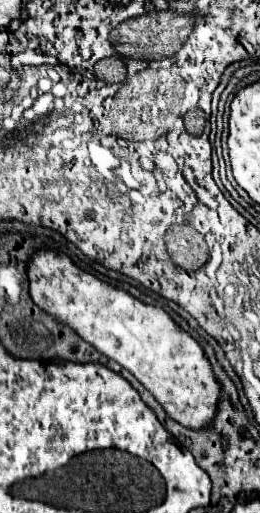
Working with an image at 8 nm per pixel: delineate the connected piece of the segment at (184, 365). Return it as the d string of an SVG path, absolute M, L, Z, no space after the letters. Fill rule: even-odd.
M53 250L35 252L31 262L27 264L27 272L29 272L29 282L31 282L31 288L29 288L31 300L39 308L43 308L43 312L47 312L49 316L55 316L59 324L71 326L71 330L75 330L95 350L115 360L123 368L127 368L155 396L155 400L165 408L165 412L175 422L189 426L193 430L199 430L201 426L207 426L207 422L213 420L221 386L217 378L213 376L211 364L205 358L201 346L187 332L177 328L165 310L143 304L131 294L127 294L125 290L119 290L119 288L113 288L101 282L93 274L77 268L65 254L57 254Z

